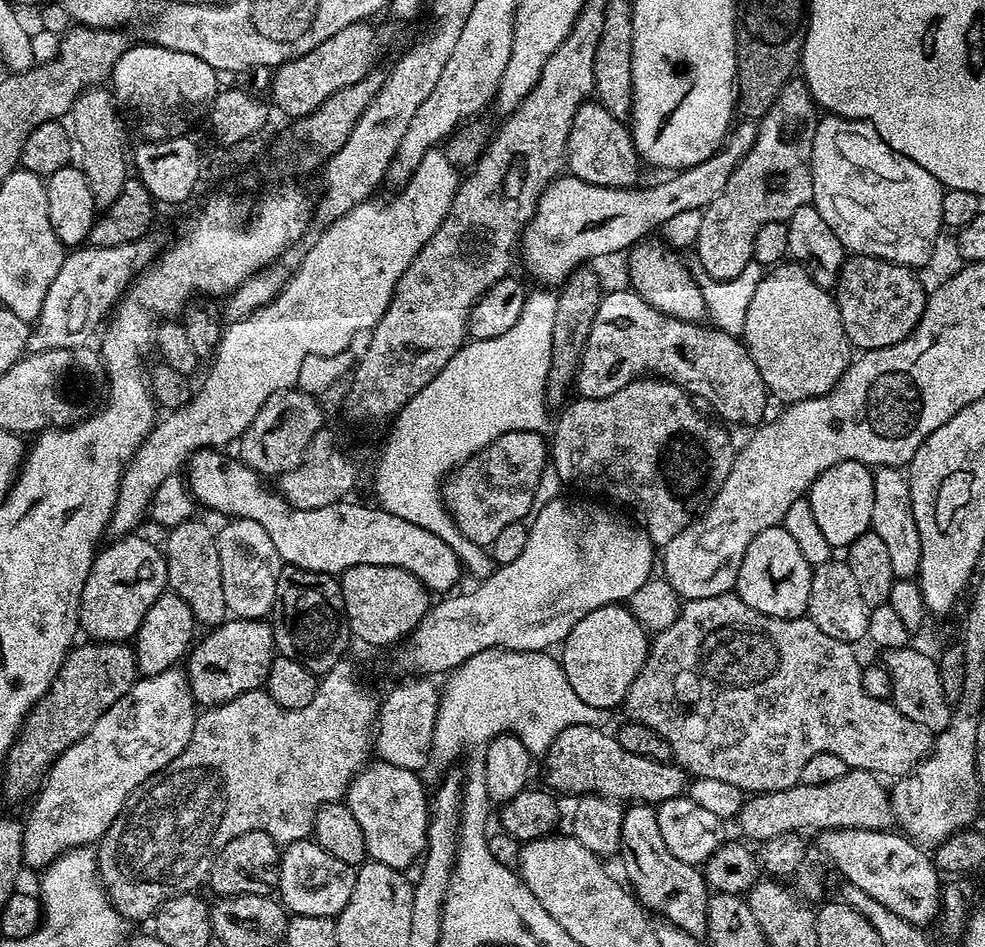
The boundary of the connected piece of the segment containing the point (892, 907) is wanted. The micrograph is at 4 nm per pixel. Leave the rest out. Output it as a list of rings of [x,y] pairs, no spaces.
[[[825,828],[819,833],[816,848],[841,872],[847,883],[882,902],[886,910],[906,918],[906,922],[925,926],[941,915],[942,879],[933,857],[916,841],[896,830],[874,828]]]

